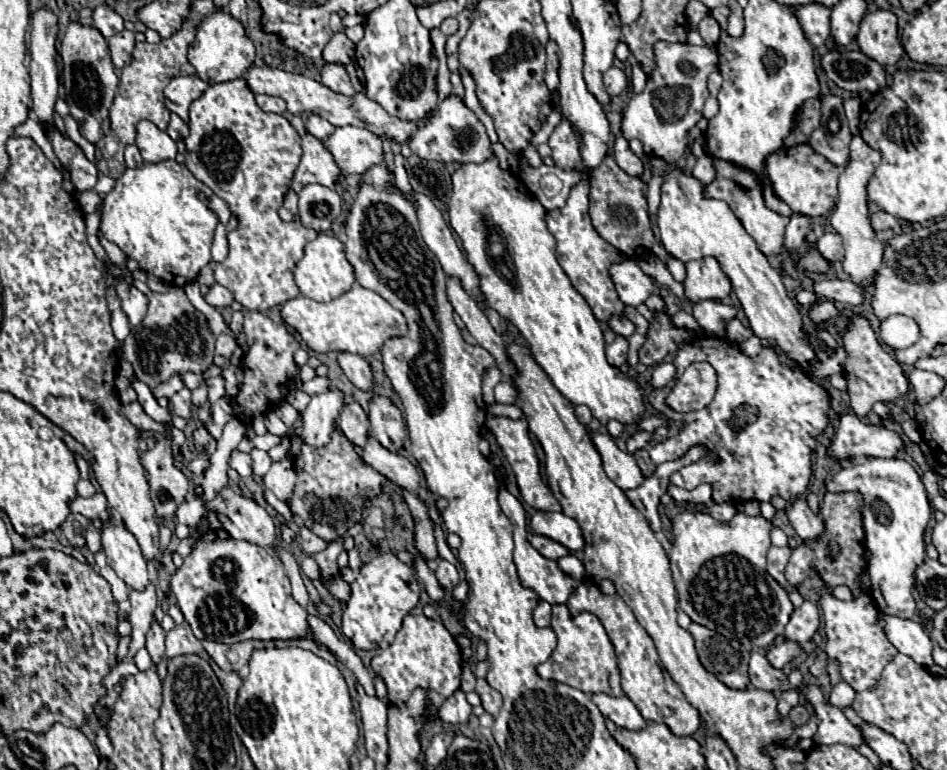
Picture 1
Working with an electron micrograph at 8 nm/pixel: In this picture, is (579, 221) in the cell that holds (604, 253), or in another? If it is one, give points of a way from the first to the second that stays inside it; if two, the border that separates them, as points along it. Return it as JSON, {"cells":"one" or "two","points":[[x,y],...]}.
{"cells":"one","points":[[597,246],[581,235]]}

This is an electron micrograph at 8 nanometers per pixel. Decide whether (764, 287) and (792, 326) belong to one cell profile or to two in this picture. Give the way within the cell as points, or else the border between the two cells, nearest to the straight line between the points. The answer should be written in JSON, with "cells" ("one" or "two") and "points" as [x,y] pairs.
{"cells":"one","points":[[778,306]]}

